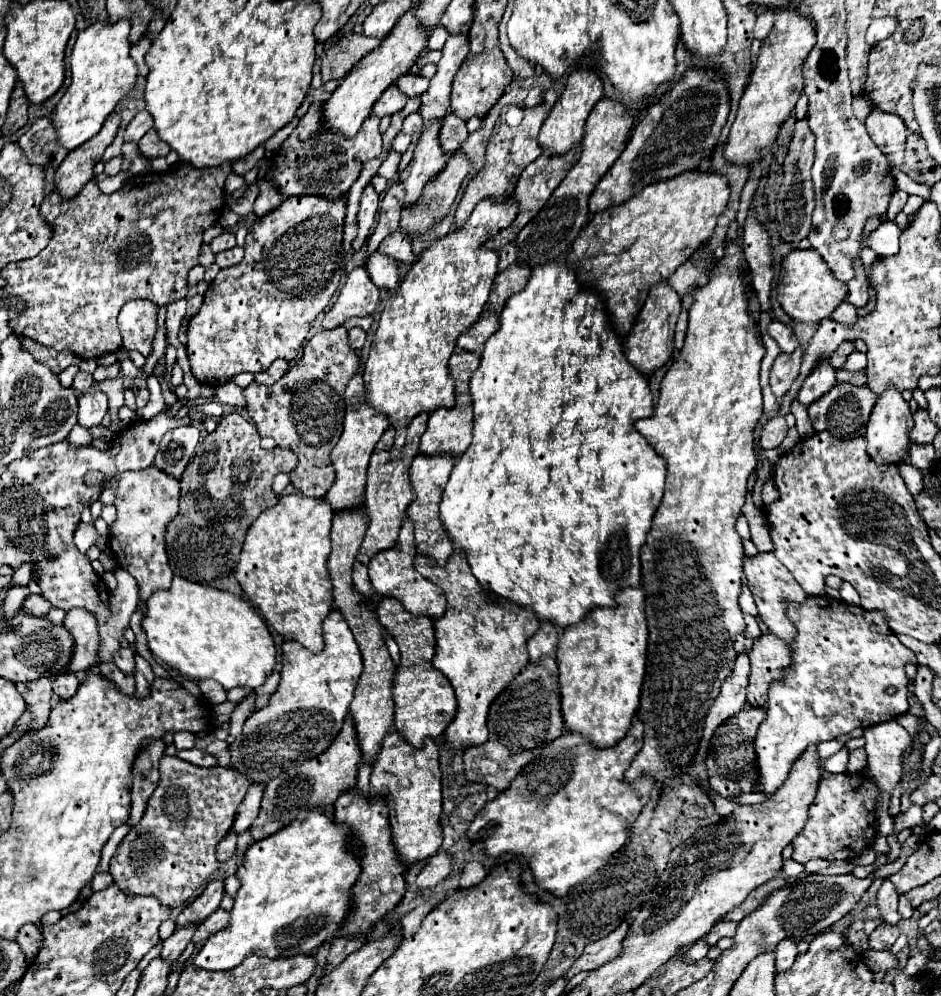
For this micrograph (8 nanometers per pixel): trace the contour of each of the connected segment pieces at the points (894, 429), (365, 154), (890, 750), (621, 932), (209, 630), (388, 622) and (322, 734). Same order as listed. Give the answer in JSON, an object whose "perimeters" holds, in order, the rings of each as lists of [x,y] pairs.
{"perimeters":[[[[886,388],[878,398],[876,404],[872,408],[872,416],[866,424],[866,442],[868,442],[868,454],[876,460],[876,462],[892,462],[898,464],[900,460],[906,458],[908,454],[908,432],[912,428],[912,412],[908,402],[902,398],[900,392],[896,392],[896,388]]],[[[306,112],[306,116],[300,120],[300,124],[294,128],[294,132],[284,140],[282,148],[276,152],[276,156],[272,160],[274,184],[286,198],[304,196],[304,194],[318,194],[318,196],[334,198],[334,196],[346,194],[350,190],[350,186],[354,184],[354,180],[360,176],[364,162],[368,162],[370,158],[374,158],[382,152],[382,134],[380,134],[378,126],[380,126],[380,118],[372,114],[368,120],[364,120],[362,130],[352,140],[346,142],[346,148],[342,148],[342,142],[340,142],[340,146],[336,150],[330,148],[328,158],[324,160],[324,138],[314,136],[314,140],[310,140],[308,112]]],[[[888,720],[884,724],[874,724],[872,728],[866,728],[864,730],[864,738],[866,738],[866,746],[864,748],[868,752],[868,776],[874,780],[876,790],[878,790],[878,798],[876,798],[876,816],[878,816],[876,832],[880,836],[888,836],[890,834],[888,806],[890,806],[892,792],[899,785],[902,777],[902,767],[898,765],[898,761],[902,756],[902,752],[908,748],[908,742],[912,738],[910,738],[910,734],[896,720]]],[[[622,922],[608,936],[604,936],[604,938],[600,938],[596,942],[586,944],[584,952],[574,962],[574,966],[568,970],[566,978],[570,980],[572,976],[576,976],[582,970],[596,970],[596,968],[600,968],[600,964],[606,964],[608,960],[614,960],[620,954],[620,948],[624,944],[624,936],[628,936],[628,928],[632,928],[630,922]]],[[[174,576],[172,586],[168,590],[156,590],[148,602],[146,602],[146,616],[142,620],[142,630],[146,632],[148,638],[148,648],[150,652],[170,670],[176,674],[194,680],[194,682],[204,682],[204,680],[214,680],[224,686],[226,692],[232,688],[252,688],[256,690],[266,682],[266,678],[272,674],[274,664],[276,664],[276,648],[274,640],[260,618],[260,614],[242,598],[230,594],[230,592],[220,592],[210,586],[202,586],[196,582],[188,582],[184,578]]],[[[384,598],[376,604],[376,616],[380,620],[380,624],[386,628],[386,632],[396,640],[398,648],[400,648],[400,664],[396,666],[394,672],[394,682],[392,682],[392,694],[394,694],[394,706],[396,706],[396,732],[414,748],[420,748],[424,744],[426,738],[438,740],[442,736],[442,732],[446,730],[446,726],[452,722],[454,714],[456,714],[456,696],[454,690],[448,682],[448,678],[444,678],[444,674],[440,670],[436,670],[426,658],[424,652],[434,652],[434,628],[432,628],[432,620],[428,616],[412,616],[408,614],[402,604],[394,598]]],[[[336,610],[324,620],[322,636],[324,650],[320,654],[312,654],[296,642],[282,644],[282,672],[276,692],[264,708],[244,722],[242,734],[228,748],[232,770],[248,776],[250,782],[268,784],[276,774],[322,754],[348,716],[354,686],[362,672],[362,656],[348,624]]]]}

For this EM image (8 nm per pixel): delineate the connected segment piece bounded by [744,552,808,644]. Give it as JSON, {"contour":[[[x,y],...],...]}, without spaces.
{"contour":[[[758,552],[756,556],[746,556],[744,558],[744,578],[746,578],[746,584],[756,600],[756,606],[758,606],[758,616],[762,618],[762,622],[768,626],[768,630],[780,638],[784,638],[788,644],[792,642],[792,636],[794,636],[794,626],[792,622],[786,618],[784,610],[786,610],[786,604],[792,600],[792,602],[804,602],[804,598],[808,596],[800,584],[794,580],[794,576],[788,572],[788,568],[784,568],[784,564],[780,564],[774,556],[774,552]]]}

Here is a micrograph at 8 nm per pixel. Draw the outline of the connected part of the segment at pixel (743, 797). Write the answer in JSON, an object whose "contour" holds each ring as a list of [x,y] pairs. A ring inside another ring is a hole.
{"contour":[[[752,792],[752,793],[744,793],[738,796],[737,803],[741,805],[754,805],[758,803],[762,803],[765,799],[768,799],[771,795],[759,793],[759,792]]]}

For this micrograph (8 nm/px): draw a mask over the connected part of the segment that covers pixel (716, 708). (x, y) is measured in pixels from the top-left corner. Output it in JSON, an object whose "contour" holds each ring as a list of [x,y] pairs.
{"contour":[[[738,654],[736,664],[732,668],[732,674],[724,680],[724,686],[720,688],[718,698],[714,700],[712,708],[706,714],[706,724],[704,724],[704,736],[700,742],[700,752],[696,758],[696,764],[690,768],[690,774],[696,776],[702,786],[708,790],[708,774],[706,774],[706,766],[704,766],[704,758],[706,758],[706,748],[708,748],[708,740],[712,738],[714,730],[732,714],[740,712],[744,702],[746,702],[746,686],[748,686],[748,656],[746,654]]]}

